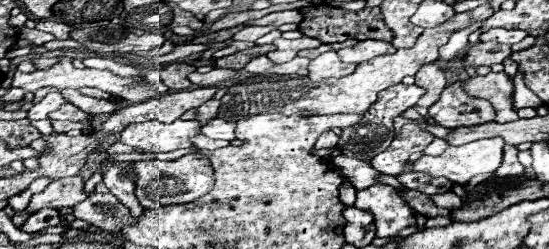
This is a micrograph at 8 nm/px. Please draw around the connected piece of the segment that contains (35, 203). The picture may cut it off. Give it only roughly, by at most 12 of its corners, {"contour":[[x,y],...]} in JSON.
{"contour":[[83,178],[53,180],[31,196],[25,212],[65,208],[85,200]]}

